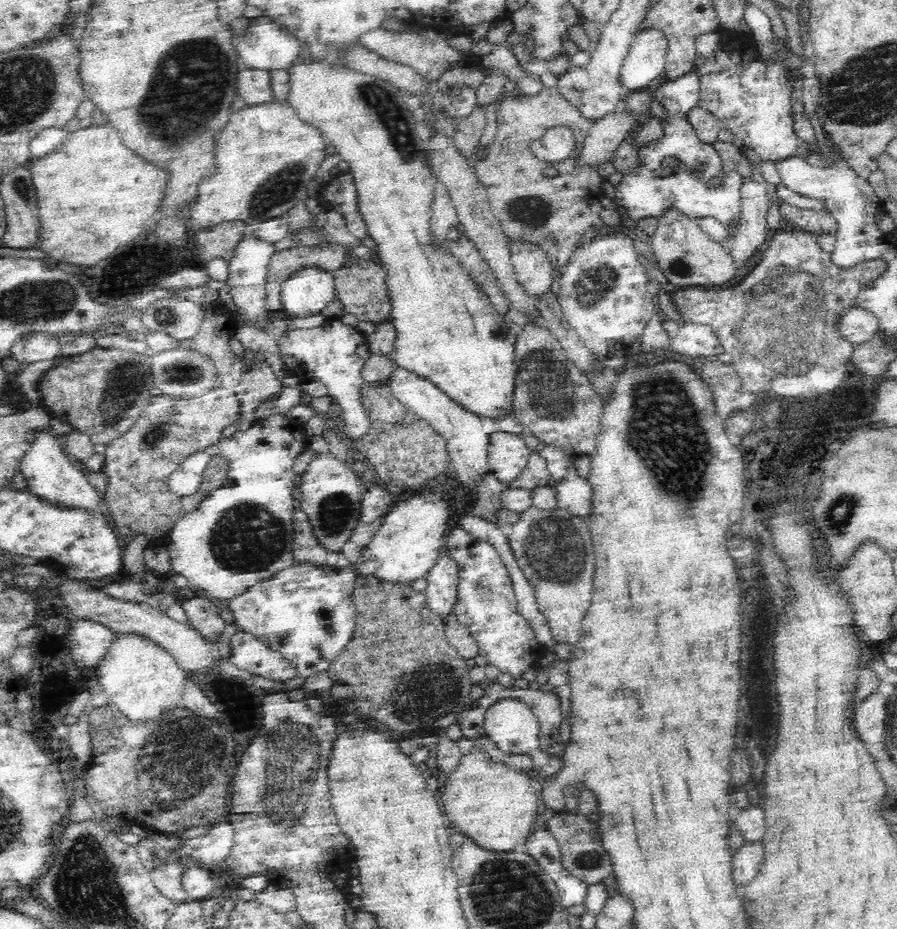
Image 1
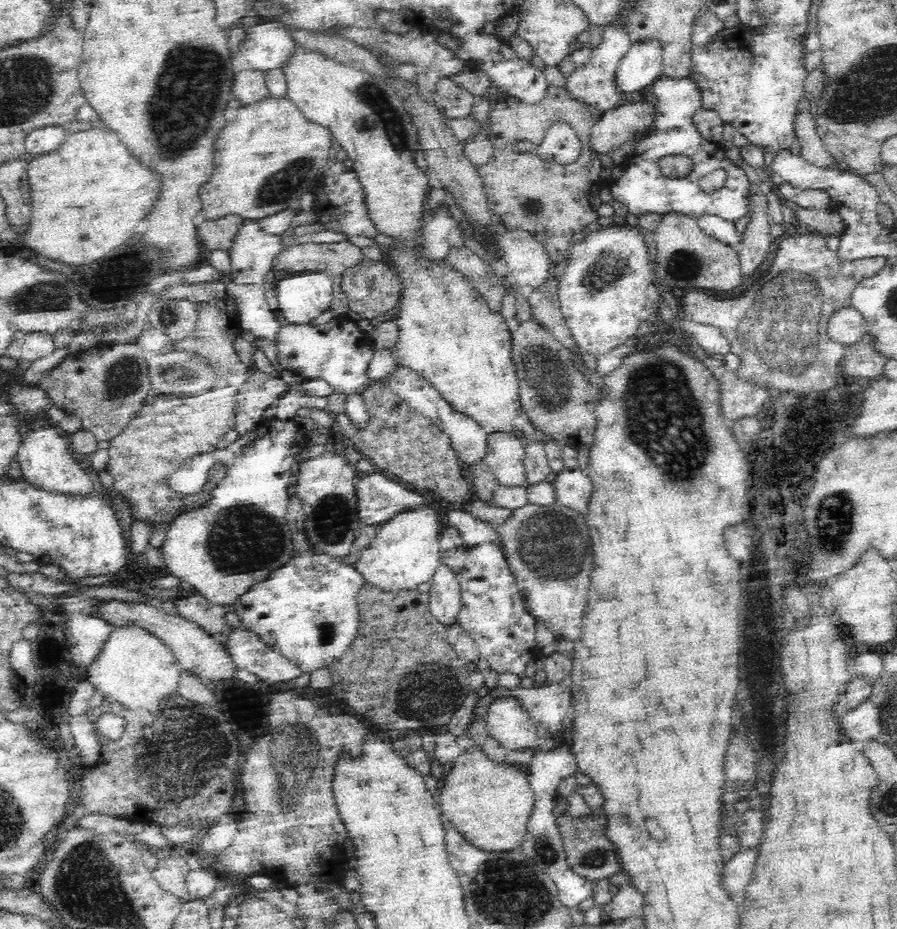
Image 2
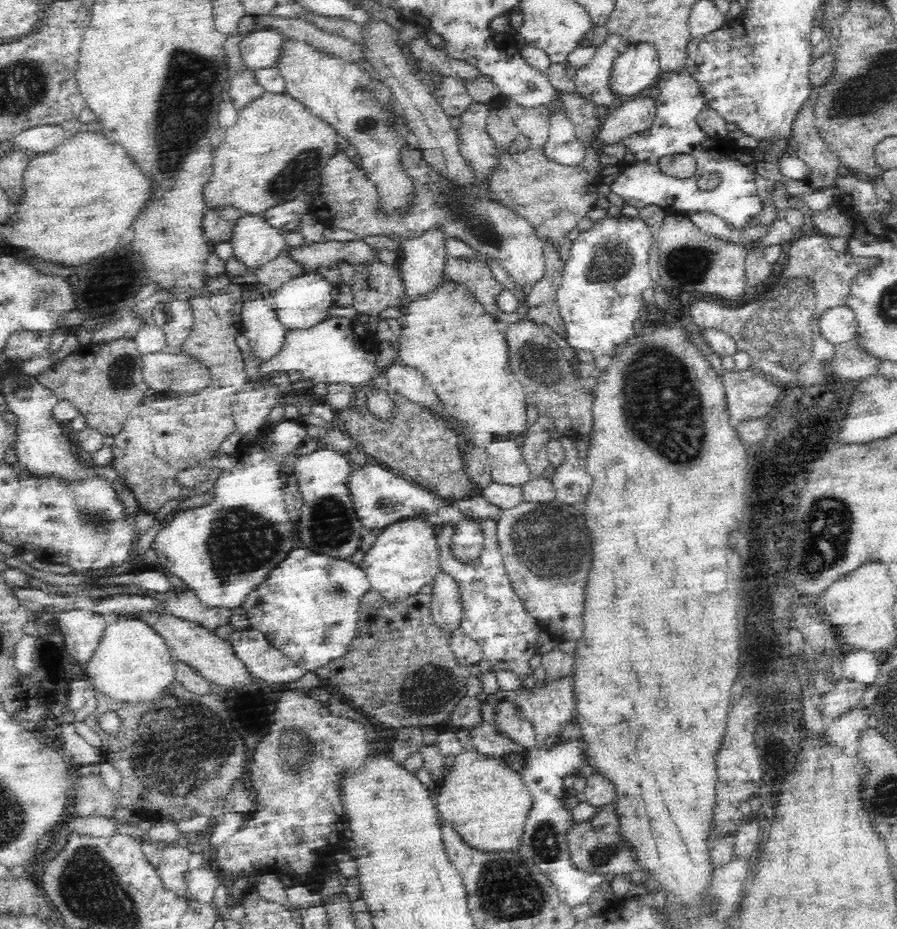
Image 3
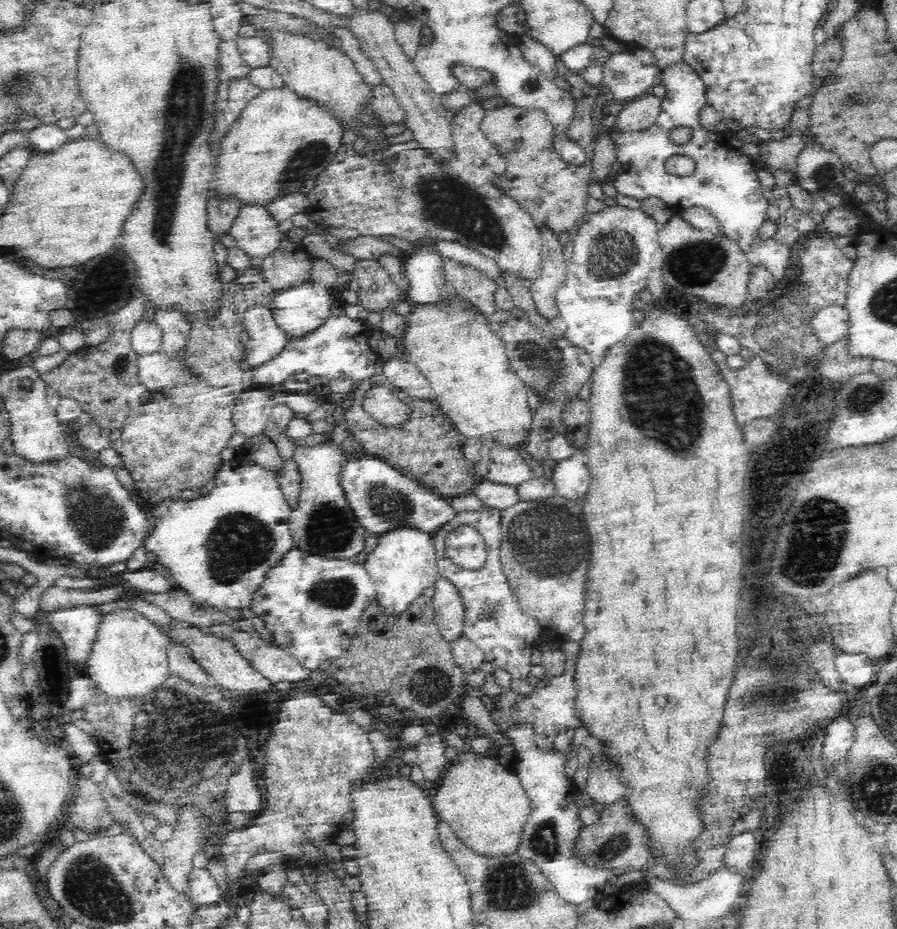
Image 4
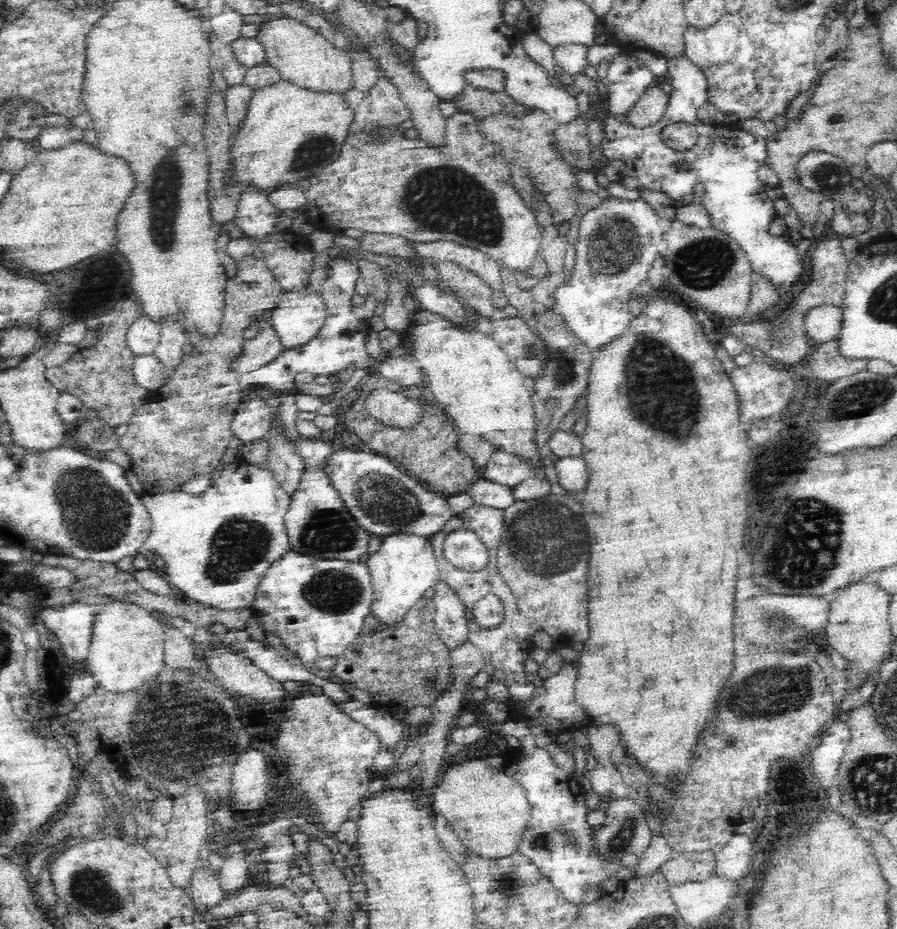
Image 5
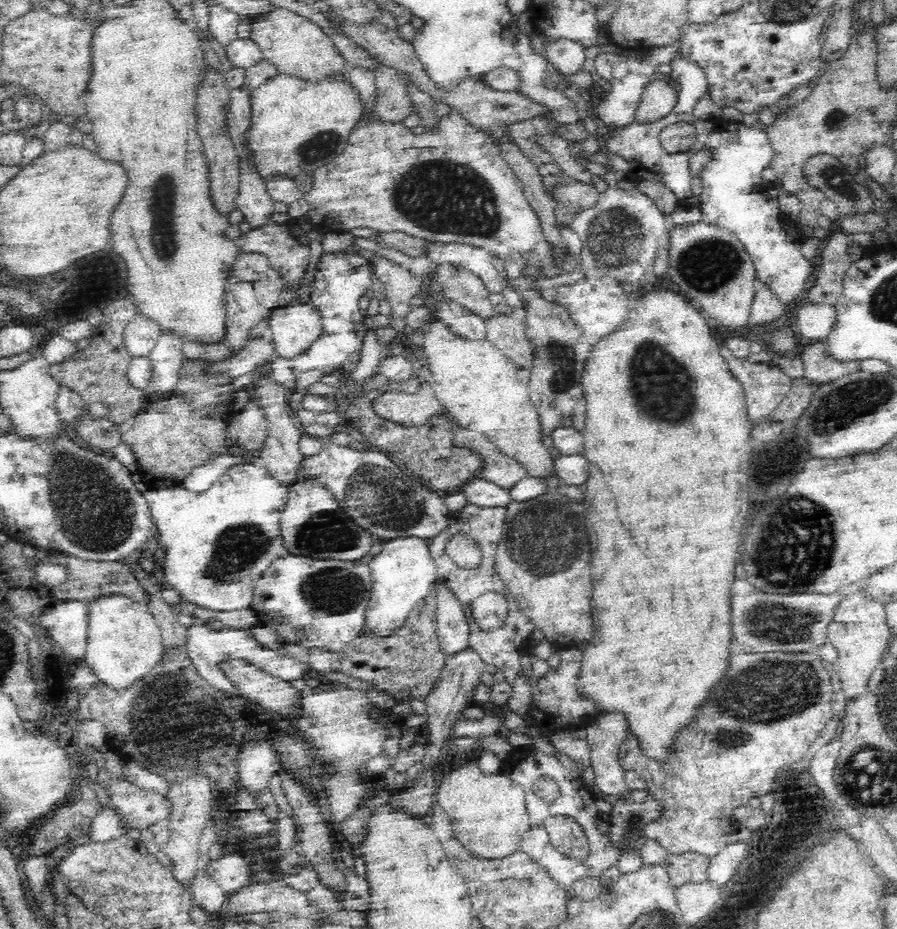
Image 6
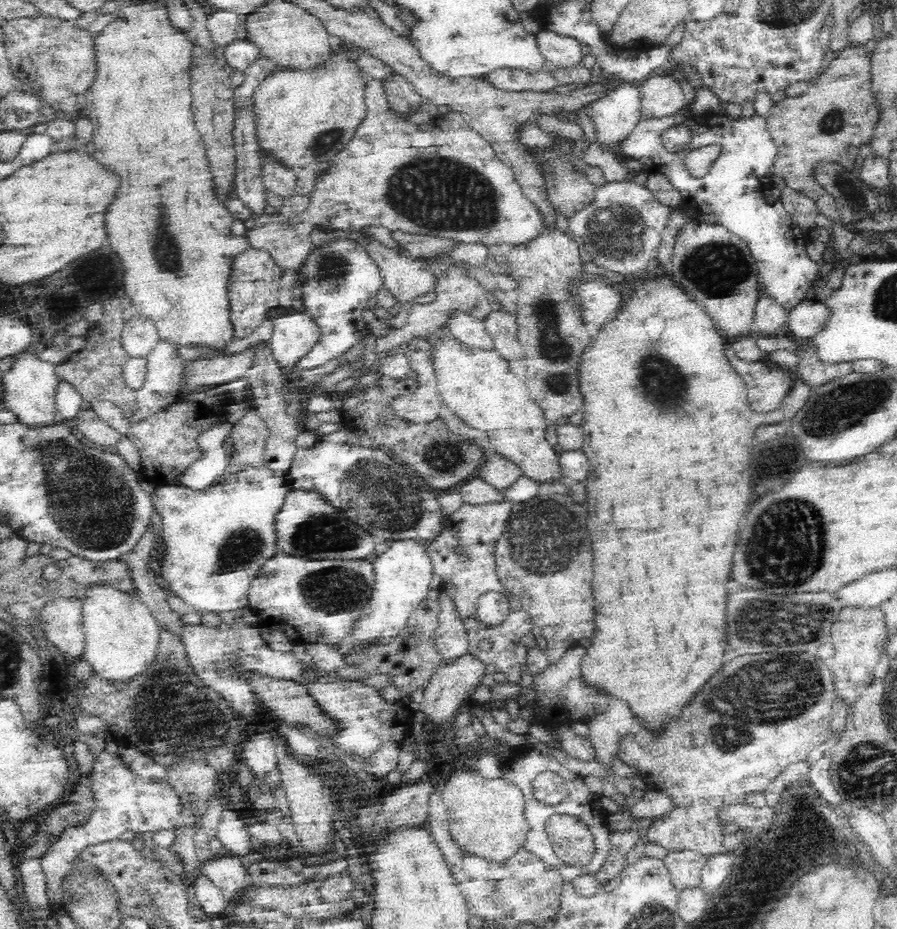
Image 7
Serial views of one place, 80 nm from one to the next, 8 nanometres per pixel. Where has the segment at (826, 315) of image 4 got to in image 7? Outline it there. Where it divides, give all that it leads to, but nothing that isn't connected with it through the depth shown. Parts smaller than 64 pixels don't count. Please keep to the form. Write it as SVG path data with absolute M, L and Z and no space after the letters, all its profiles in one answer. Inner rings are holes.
M804 298L787 310L786 332L799 339L814 336L828 320L828 315L829 309L823 303L815 298Z

